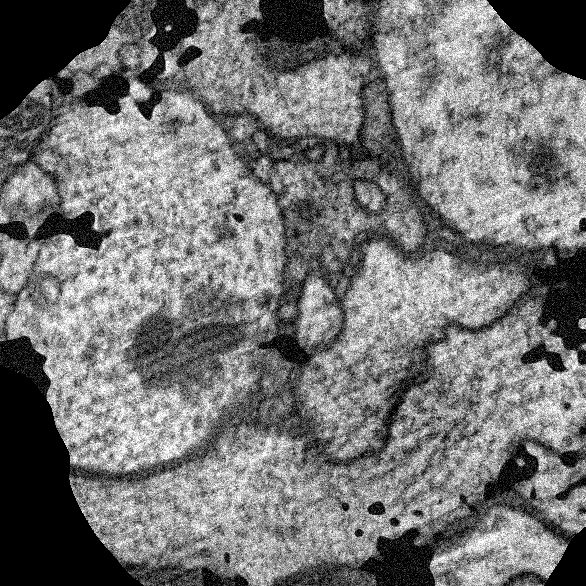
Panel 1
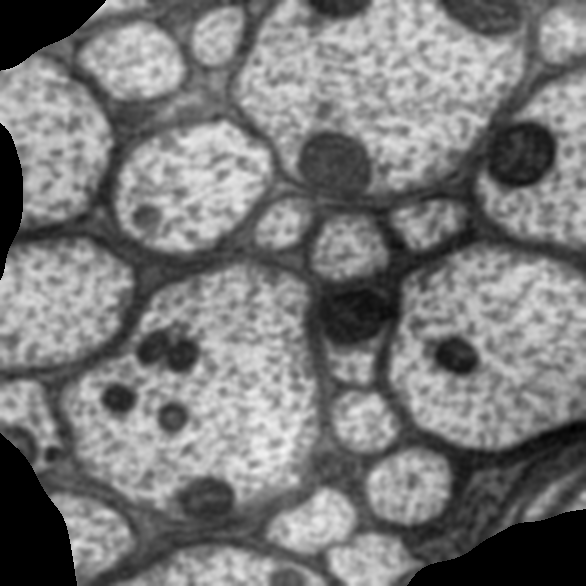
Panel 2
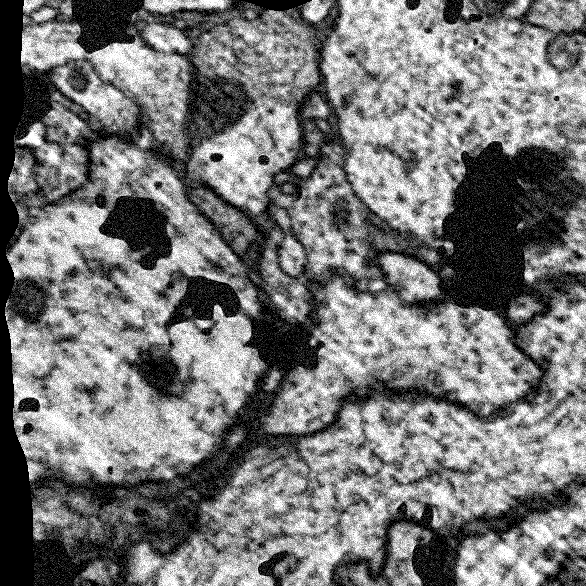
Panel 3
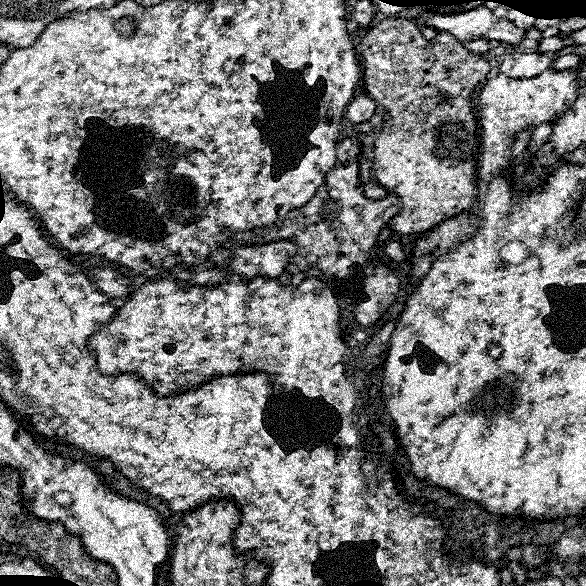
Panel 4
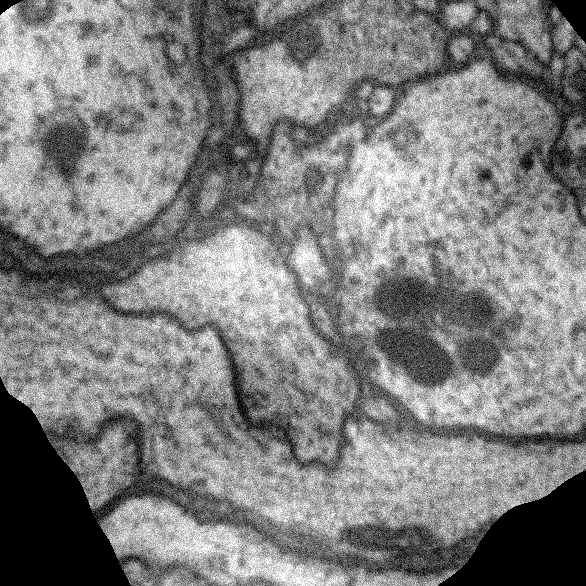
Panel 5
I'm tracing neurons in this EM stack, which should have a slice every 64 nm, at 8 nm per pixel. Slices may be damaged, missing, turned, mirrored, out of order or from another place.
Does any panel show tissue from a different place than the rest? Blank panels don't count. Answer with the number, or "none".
2

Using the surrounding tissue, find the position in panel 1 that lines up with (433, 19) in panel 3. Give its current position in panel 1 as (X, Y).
(96, 167)

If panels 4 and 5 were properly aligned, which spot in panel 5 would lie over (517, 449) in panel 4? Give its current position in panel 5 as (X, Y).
(9, 156)

